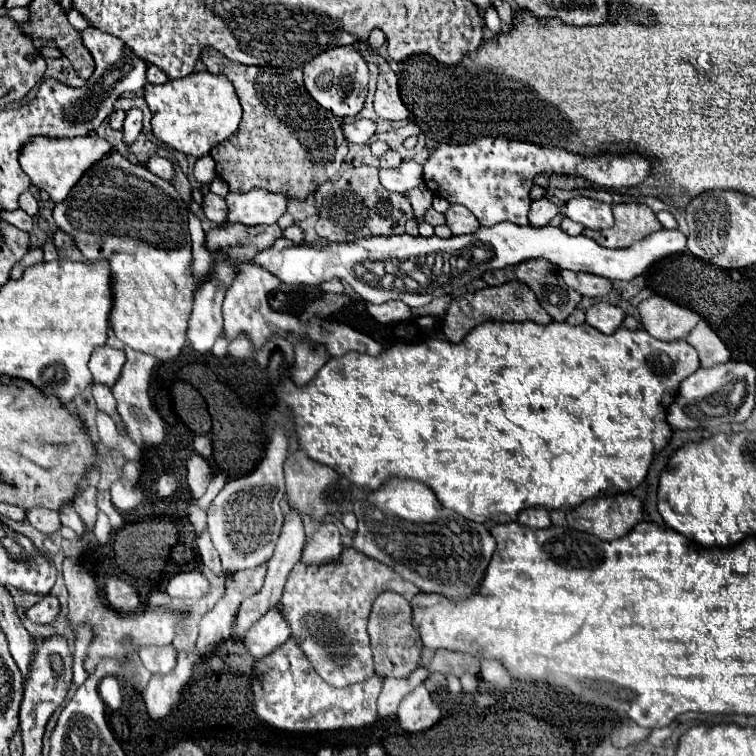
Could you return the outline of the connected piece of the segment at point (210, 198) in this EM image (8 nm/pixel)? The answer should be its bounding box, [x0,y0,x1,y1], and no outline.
[202,191,226,225]

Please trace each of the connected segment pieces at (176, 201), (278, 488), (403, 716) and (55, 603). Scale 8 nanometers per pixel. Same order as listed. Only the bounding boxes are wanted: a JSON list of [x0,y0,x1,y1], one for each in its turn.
[[54,153,196,361],[208,429,288,573],[398,685,440,731],[30,595,60,625]]

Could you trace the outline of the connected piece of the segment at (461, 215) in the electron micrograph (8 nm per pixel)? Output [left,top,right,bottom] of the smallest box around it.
[446,205,480,235]

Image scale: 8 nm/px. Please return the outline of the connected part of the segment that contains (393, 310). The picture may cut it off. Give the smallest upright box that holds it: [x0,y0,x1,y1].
[366,301,412,325]

